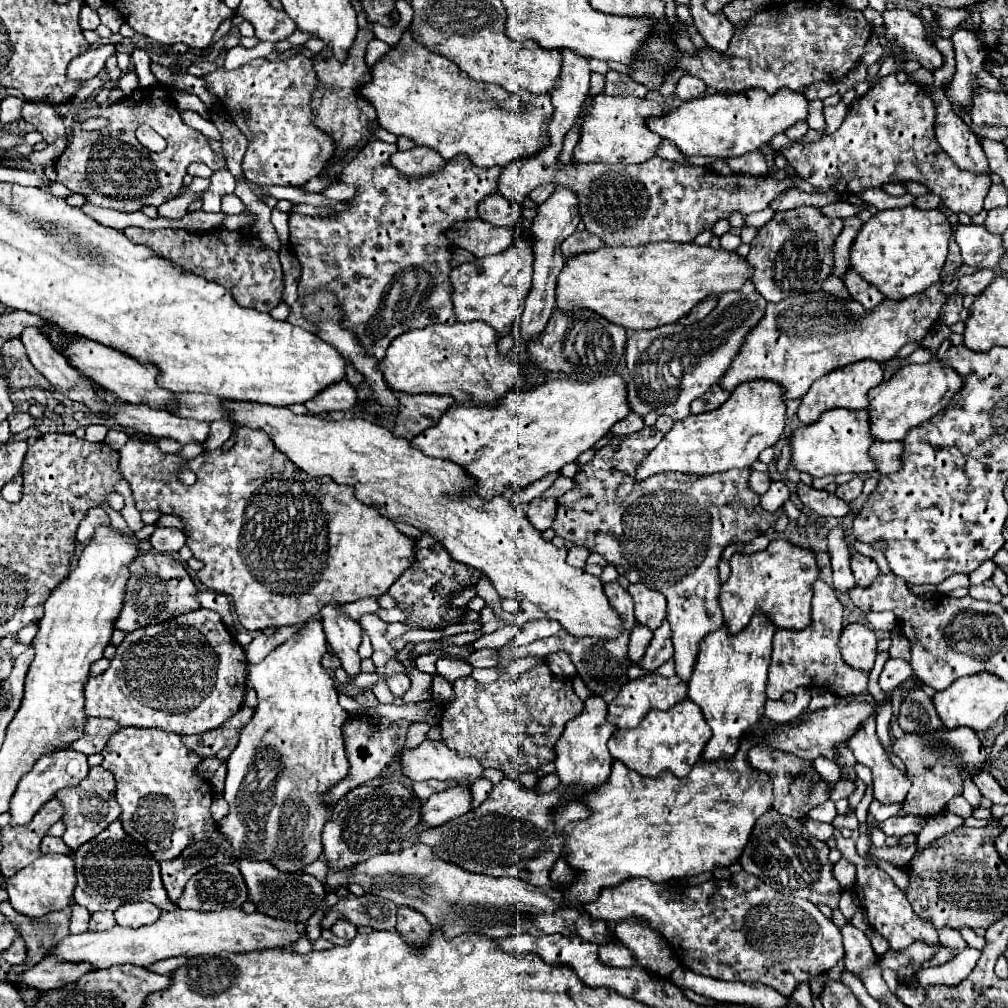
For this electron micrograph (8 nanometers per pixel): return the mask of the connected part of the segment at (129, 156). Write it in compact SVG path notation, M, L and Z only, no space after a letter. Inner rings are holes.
M166 86L136 88L134 94L124 96L120 102L110 106L96 106L80 110L70 126L70 140L66 150L54 162L56 182L62 182L68 190L82 194L90 204L112 208L120 212L134 212L142 206L160 206L162 202L174 198L182 190L182 178L192 162L202 162L212 166L216 162L210 142L204 134L184 124L180 110L174 106L172 92ZM90 116L110 118L110 126L98 132L82 132L80 122ZM140 124L156 128L156 132L166 140L166 150L156 154L142 148L134 132Z

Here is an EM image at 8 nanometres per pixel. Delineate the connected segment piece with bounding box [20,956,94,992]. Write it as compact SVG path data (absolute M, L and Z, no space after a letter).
M48 956L42 964L34 966L30 972L20 974L20 980L40 992L62 988L70 982L76 982L82 974L92 972L94 966L88 962L64 962L56 956Z

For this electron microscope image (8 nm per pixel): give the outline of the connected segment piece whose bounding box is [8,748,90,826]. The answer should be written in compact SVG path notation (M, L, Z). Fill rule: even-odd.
M60 750L60 752L54 752L50 756L42 756L34 768L18 782L18 788L14 792L14 798L10 800L10 826L26 826L30 822L30 818L34 818L34 814L48 802L56 796L58 790L66 788L66 786L74 786L78 784L80 780L84 780L88 776L88 758L86 754L80 754L80 752L74 752L74 750Z

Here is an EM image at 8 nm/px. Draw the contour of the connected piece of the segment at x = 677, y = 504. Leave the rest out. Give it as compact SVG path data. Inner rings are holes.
M645 426L642 430L632 433L630 436L618 436L618 438L612 438L604 448L600 448L592 462L584 464L578 468L578 472L574 474L574 488L568 490L566 494L562 494L558 498L558 510L556 510L556 518L554 518L554 524L552 524L552 530L556 532L556 536L560 536L562 540L570 540L574 546L584 546L588 552L596 552L600 556L606 558L608 564L614 564L618 574L628 578L630 584L646 584L648 588L654 588L658 590L660 594L666 596L666 620L672 628L672 644L674 644L674 664L676 664L676 674L688 684L690 682L690 676L692 676L692 670L694 670L694 664L696 664L696 658L698 658L698 648L700 648L700 642L714 630L718 630L722 626L722 616L718 616L718 590L720 590L720 578L718 578L718 562L720 562L720 556L722 556L722 550L730 544L738 544L738 542L748 542L760 534L764 534L768 528L770 528L770 522L772 522L772 514L762 510L760 508L760 496L758 494L750 494L750 490L746 488L746 478L750 476L750 470L728 470L726 474L710 474L710 478L690 478L686 474L658 474L658 476L650 476L648 480L644 482L638 482L634 480L634 470L638 467L639 463L644 458L644 455L650 453L655 445L658 445L664 435L655 426Z

